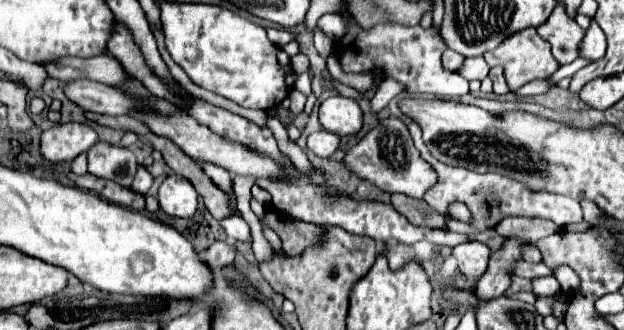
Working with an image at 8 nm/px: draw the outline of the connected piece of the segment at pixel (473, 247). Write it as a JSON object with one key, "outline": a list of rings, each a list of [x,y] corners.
{"outline":[[[469,241],[453,247],[453,257],[459,263],[459,271],[469,279],[479,279],[487,269],[491,249],[479,241]]]}

